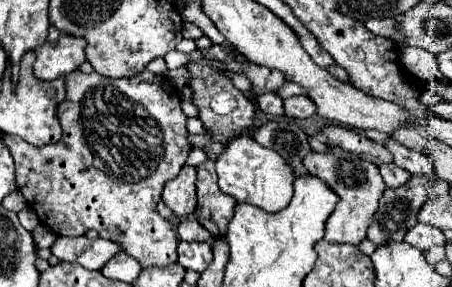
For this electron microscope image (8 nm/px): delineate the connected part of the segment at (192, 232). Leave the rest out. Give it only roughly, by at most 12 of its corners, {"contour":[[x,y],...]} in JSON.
{"contour":[[187,218],[177,226],[179,240],[209,240],[211,234]]}

